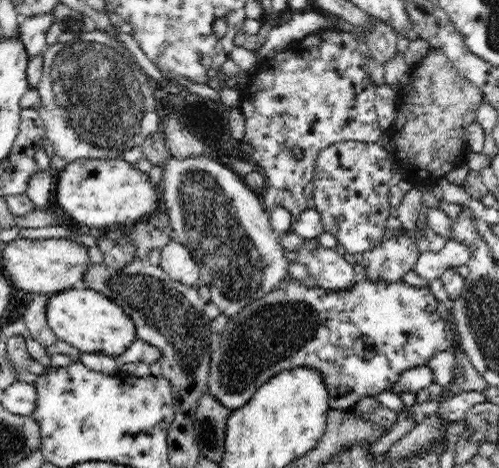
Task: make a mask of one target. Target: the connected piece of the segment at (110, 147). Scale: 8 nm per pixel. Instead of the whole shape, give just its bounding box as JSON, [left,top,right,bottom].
[36,29,158,162]

